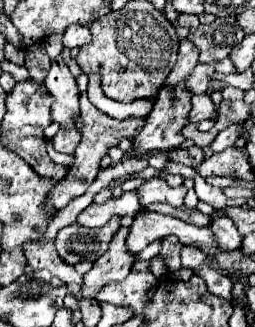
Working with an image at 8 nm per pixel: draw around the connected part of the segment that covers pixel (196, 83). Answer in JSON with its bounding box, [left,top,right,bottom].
[185,61,219,95]

